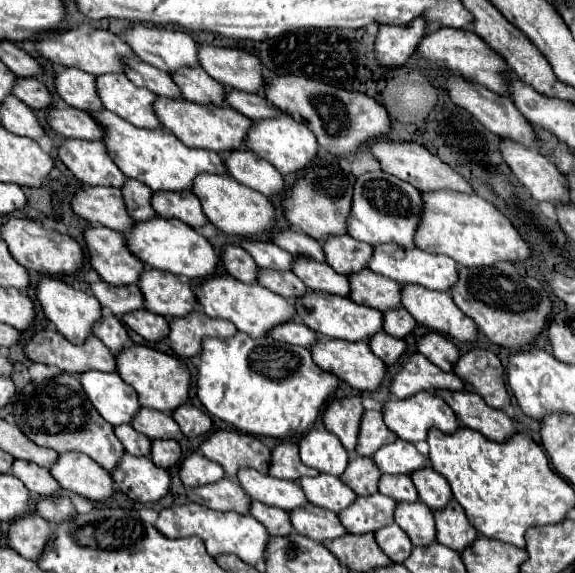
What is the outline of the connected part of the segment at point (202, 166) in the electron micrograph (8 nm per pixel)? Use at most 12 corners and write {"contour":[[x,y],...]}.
{"contour":[[93,116],[127,178],[183,192],[199,174],[227,174],[221,154],[169,130]]}

